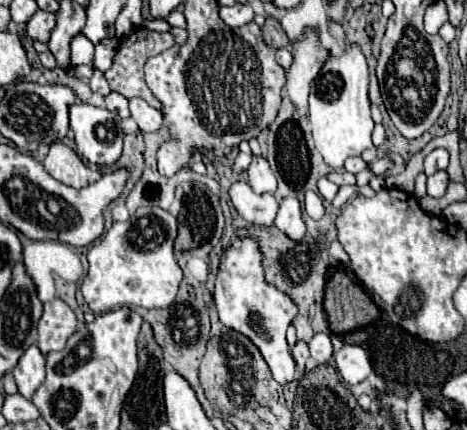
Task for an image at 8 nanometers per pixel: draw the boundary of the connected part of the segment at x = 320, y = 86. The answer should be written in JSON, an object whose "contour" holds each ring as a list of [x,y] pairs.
{"contour":[[[350,45],[348,51],[340,57],[328,59],[324,67],[320,69],[320,75],[314,81],[314,87],[310,89],[310,123],[312,123],[312,139],[316,148],[311,152],[311,167],[316,159],[326,161],[326,164],[337,170],[344,171],[344,162],[348,157],[362,155],[364,149],[372,147],[372,131],[374,121],[370,115],[370,99],[368,99],[368,65],[358,45]]]}

